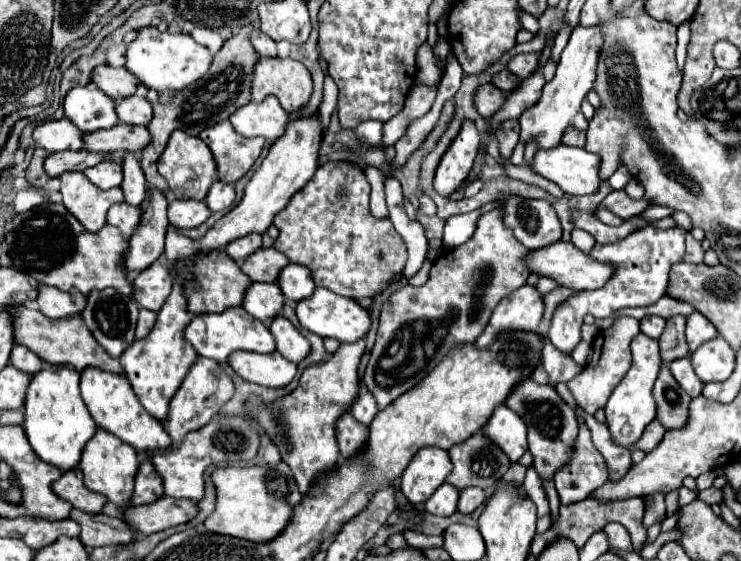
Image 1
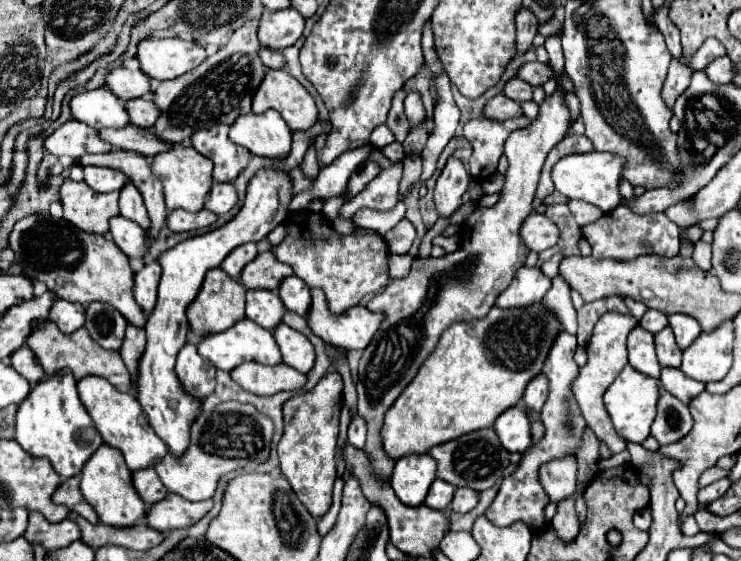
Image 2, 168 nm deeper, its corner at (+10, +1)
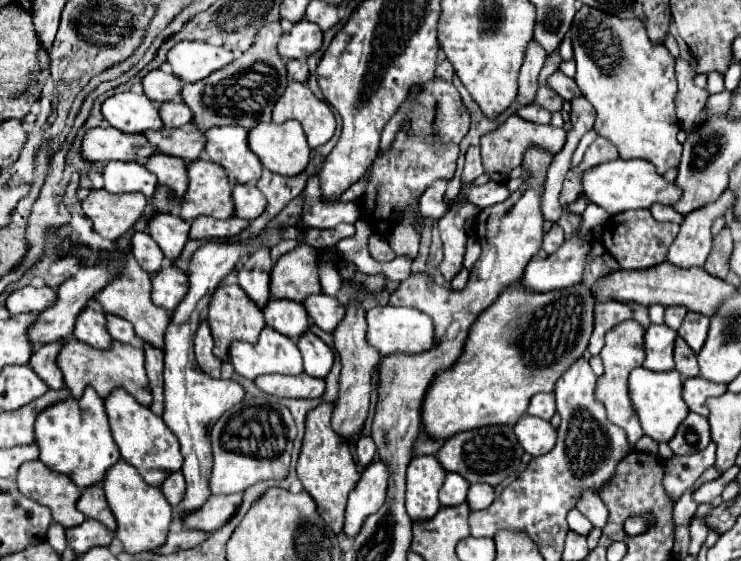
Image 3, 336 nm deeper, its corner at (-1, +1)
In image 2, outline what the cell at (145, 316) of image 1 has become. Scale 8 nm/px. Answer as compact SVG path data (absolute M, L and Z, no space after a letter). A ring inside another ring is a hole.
M127 325L125 331L125 339L123 339L123 347L119 349L131 377L135 377L133 371L137 371L137 357L141 357L141 353L145 351L145 329L137 327L137 325Z

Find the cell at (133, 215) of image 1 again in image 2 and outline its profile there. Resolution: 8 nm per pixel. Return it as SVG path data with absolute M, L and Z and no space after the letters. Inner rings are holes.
M117 215L117 217L109 219L109 233L111 233L113 241L117 243L117 247L127 257L143 259L143 255L145 255L145 231L137 223L127 221L125 217Z

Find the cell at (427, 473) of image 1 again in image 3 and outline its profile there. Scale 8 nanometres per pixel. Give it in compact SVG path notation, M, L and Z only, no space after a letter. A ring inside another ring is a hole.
M422 455L410 461L406 473L406 509L414 523L428 521L438 513L438 491L444 477L444 467L434 455Z

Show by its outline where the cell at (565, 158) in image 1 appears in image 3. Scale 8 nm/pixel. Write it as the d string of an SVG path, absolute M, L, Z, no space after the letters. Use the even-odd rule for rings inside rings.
M616 159L616 161L602 163L598 167L592 167L582 175L582 187L584 187L584 195L592 203L604 207L610 215L630 211L630 209L650 209L654 203L672 207L674 201L682 197L682 189L676 183L668 183L644 159L628 159L628 161Z

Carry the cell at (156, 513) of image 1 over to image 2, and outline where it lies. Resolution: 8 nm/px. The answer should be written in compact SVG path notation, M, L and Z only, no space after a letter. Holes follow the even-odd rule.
M173 493L173 495L167 495L165 499L157 501L155 505L151 505L151 509L145 515L145 523L157 531L189 527L189 525L197 523L211 507L213 507L213 503L209 499L191 503Z

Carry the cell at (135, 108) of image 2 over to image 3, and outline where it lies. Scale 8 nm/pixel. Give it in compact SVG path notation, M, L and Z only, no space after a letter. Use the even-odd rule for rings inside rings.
M182 99L162 103L160 105L160 117L164 121L164 127L168 127L168 129L184 127L184 125L192 123L192 111L188 109L188 105L182 103Z

